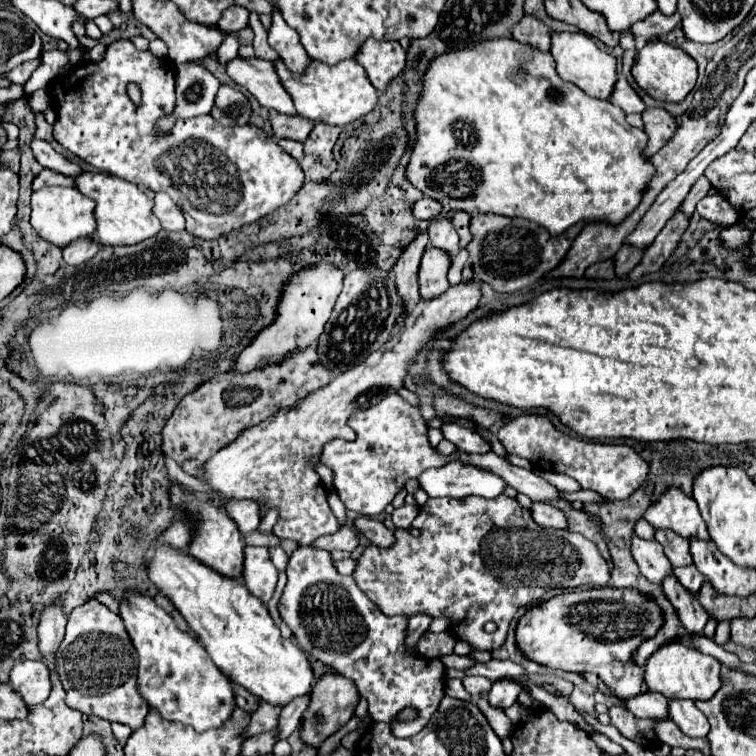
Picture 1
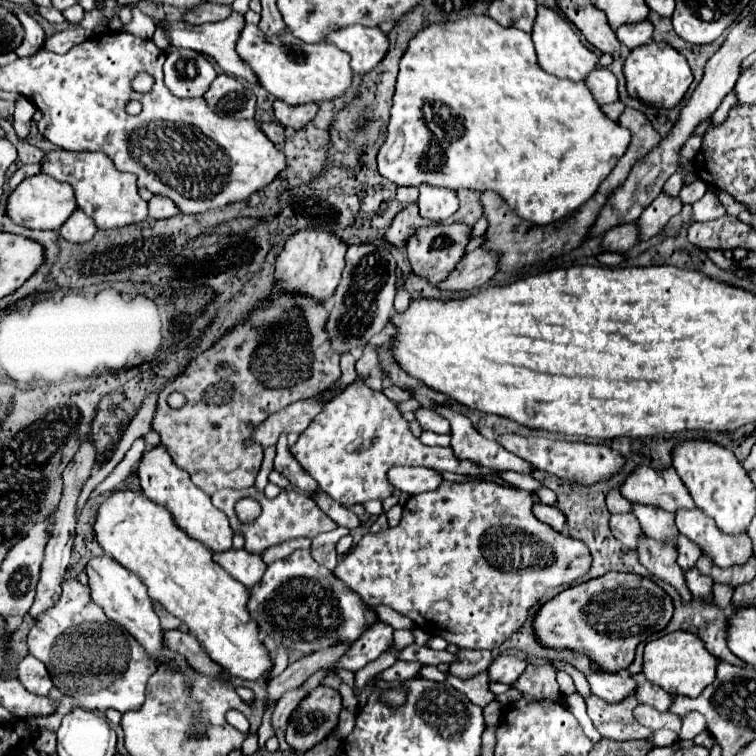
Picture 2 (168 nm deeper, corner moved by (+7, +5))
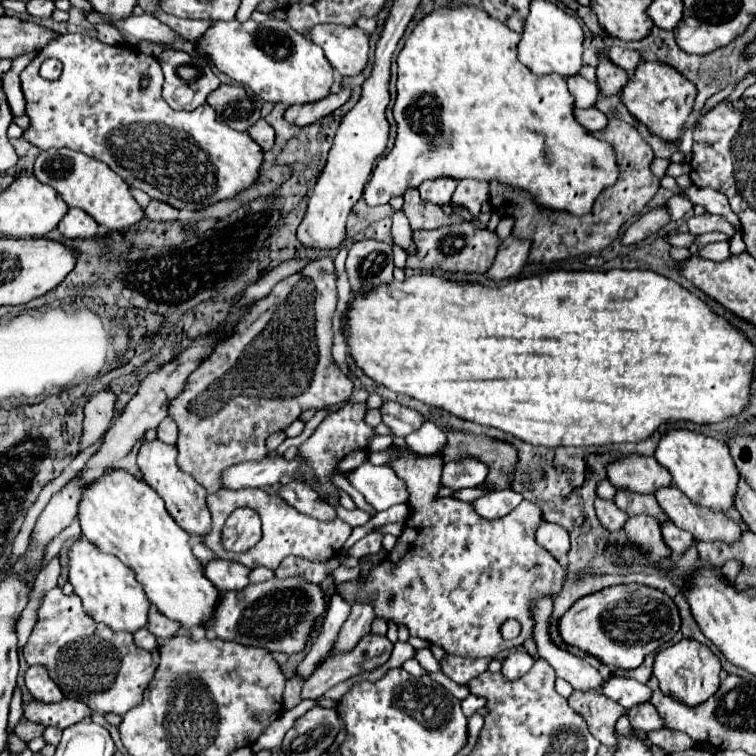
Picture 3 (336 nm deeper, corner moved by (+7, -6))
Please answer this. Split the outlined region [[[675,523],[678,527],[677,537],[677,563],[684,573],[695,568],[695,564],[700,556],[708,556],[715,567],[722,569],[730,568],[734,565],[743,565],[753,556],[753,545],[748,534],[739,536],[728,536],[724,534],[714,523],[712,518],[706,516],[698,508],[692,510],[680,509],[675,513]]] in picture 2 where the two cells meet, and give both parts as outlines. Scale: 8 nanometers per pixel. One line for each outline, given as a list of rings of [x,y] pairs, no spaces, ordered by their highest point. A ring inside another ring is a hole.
[[[698,508],[680,509],[675,513],[679,535],[700,547],[702,555],[708,556],[715,567],[722,569],[743,565],[753,556],[753,545],[748,534],[728,536]]]
[[[682,535],[677,537],[677,553],[677,563],[684,573],[688,573],[688,570],[695,568],[697,560],[702,556],[700,547]]]

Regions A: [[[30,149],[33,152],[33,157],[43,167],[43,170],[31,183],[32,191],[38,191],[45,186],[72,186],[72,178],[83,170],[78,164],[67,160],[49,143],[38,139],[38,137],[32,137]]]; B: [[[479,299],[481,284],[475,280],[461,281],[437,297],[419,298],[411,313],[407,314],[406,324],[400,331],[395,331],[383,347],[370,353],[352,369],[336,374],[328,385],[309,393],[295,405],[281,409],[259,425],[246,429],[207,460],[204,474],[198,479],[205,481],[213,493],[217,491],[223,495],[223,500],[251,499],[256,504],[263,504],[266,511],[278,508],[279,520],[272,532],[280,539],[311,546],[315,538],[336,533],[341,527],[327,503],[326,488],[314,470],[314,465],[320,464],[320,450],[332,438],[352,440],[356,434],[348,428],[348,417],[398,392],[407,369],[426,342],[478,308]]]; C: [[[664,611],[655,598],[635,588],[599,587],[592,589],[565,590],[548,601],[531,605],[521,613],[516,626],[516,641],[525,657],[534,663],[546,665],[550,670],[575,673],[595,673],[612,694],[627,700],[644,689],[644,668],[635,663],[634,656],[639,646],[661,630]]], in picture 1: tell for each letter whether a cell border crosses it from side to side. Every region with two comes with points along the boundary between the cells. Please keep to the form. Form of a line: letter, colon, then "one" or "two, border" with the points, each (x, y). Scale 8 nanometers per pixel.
A: two, border (43, 168), (57, 170), (71, 178)
B: one
C: one

